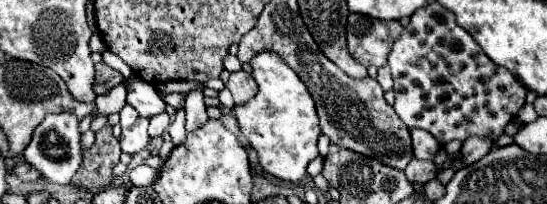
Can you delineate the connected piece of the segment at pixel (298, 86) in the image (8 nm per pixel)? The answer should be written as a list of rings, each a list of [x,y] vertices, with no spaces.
[[[259,52],[249,64],[259,84],[259,92],[247,104],[233,108],[239,128],[259,154],[263,172],[281,180],[301,180],[307,174],[309,162],[319,156],[317,140],[321,136],[321,126],[315,102],[297,72],[293,72],[275,52]]]

